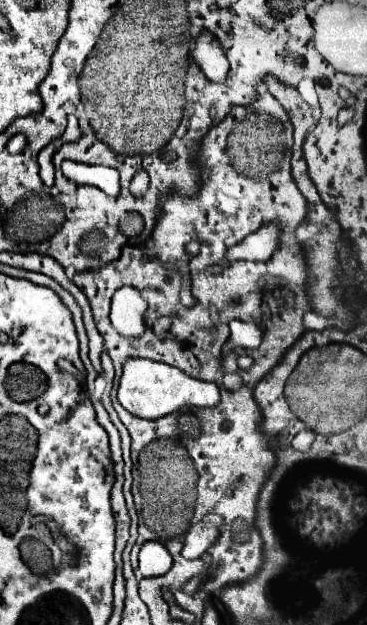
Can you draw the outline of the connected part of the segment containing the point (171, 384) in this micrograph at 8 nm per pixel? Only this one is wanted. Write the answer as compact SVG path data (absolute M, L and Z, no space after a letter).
M131 358L123 364L123 376L119 382L117 398L121 406L133 416L155 420L171 412L177 412L185 406L195 406L195 408L215 406L219 402L219 388L213 382L191 378L175 366L169 366L163 362L151 362L145 358Z

